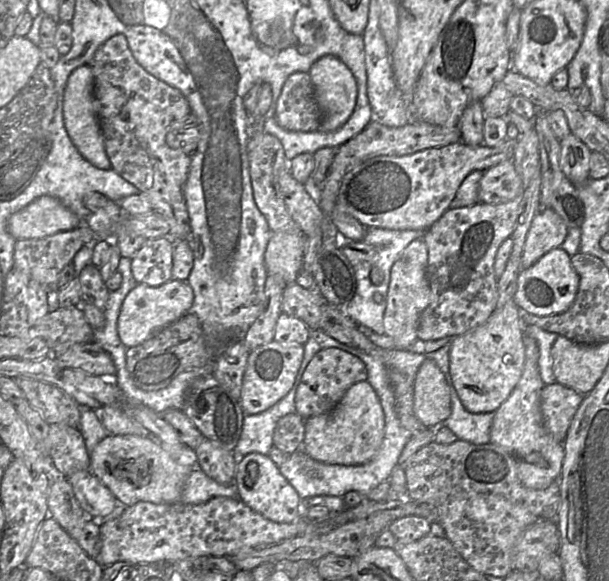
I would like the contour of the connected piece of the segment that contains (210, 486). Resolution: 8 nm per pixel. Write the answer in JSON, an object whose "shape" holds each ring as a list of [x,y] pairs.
{"shape":[[[193,468],[185,478],[180,501],[187,504],[201,504],[215,497],[237,498],[237,487],[220,484],[208,477],[201,469]]]}

